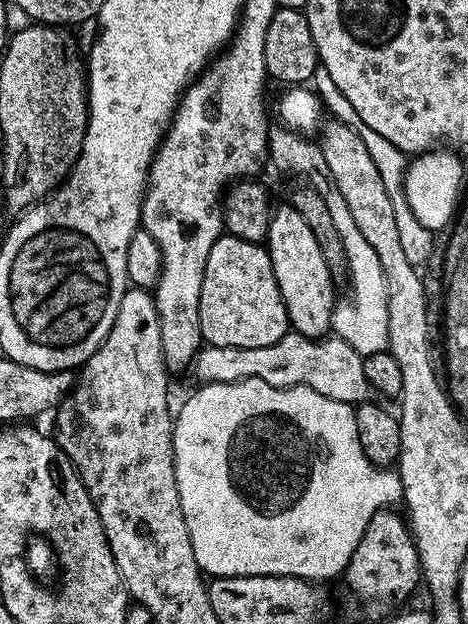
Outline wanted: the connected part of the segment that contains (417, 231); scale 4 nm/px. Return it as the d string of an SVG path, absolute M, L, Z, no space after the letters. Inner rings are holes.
M321 65L315 69L313 86L326 111L328 108L334 119L344 122L349 129L357 131L361 140L365 142L365 148L369 150L373 164L377 166L377 172L381 174L381 181L385 184L385 192L389 192L389 200L393 200L393 212L397 216L397 233L399 233L401 245L405 251L405 260L409 260L409 264L413 264L417 268L423 268L423 265L430 260L435 246L431 243L433 231L425 228L425 224L421 224L421 220L417 220L417 216L413 216L407 198L403 195L403 178L407 175L408 155L402 154L396 146L389 144L389 140L385 140L385 136L377 136L377 132L373 132L373 128L366 126L361 120L361 116L357 116L357 112L353 112L353 104L349 104L349 100L345 100L345 96L341 96L341 88L337 88L337 84L333 84L329 72L325 72L325 68Z

